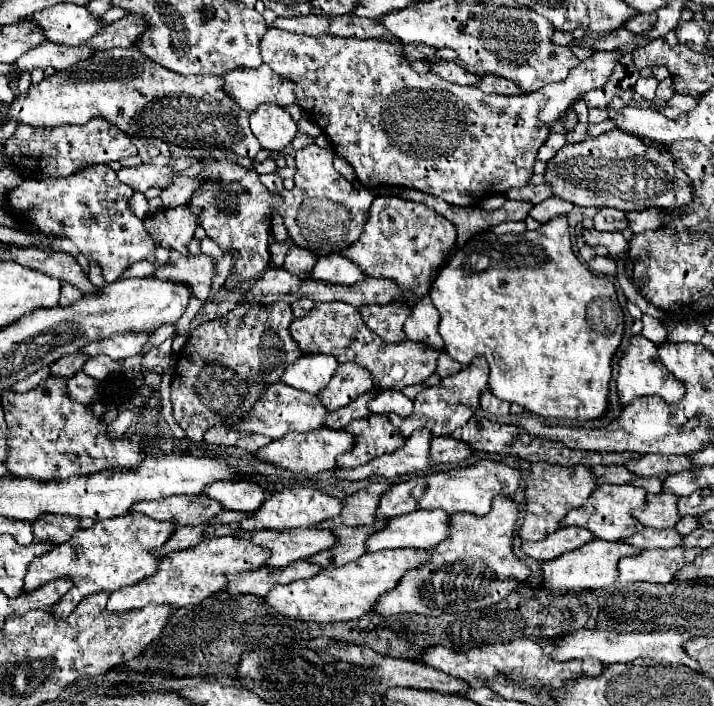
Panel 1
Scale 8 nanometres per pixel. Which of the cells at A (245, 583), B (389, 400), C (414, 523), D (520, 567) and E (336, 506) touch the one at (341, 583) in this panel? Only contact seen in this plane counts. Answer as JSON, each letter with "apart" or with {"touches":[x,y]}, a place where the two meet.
{"A":{"touches":[269,590]},"B":"apart","C":{"touches":[399,548]},"D":{"touches":[401,579]},"E":"apart"}

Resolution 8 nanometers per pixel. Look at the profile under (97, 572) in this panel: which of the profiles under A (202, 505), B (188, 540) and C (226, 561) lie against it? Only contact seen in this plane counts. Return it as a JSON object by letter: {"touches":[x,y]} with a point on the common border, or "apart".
{"A":{"touches":[153,517]},"B":{"touches":[163,544]},"C":{"touches":[140,579]}}

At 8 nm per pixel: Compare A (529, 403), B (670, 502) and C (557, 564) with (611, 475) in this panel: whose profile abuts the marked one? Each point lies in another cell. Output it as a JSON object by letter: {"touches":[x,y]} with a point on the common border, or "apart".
{"A":"apart","B":"apart","C":"apart"}

